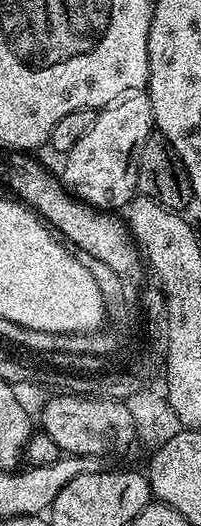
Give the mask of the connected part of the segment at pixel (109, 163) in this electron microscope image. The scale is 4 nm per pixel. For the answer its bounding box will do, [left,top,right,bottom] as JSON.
[61,94,155,210]

